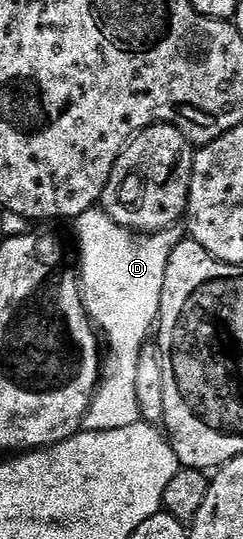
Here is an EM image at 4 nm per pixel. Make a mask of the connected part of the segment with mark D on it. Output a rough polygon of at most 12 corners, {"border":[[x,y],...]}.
{"border":[[75,218],[78,280],[106,342],[82,422],[141,420],[138,359],[179,228],[141,235]]}

